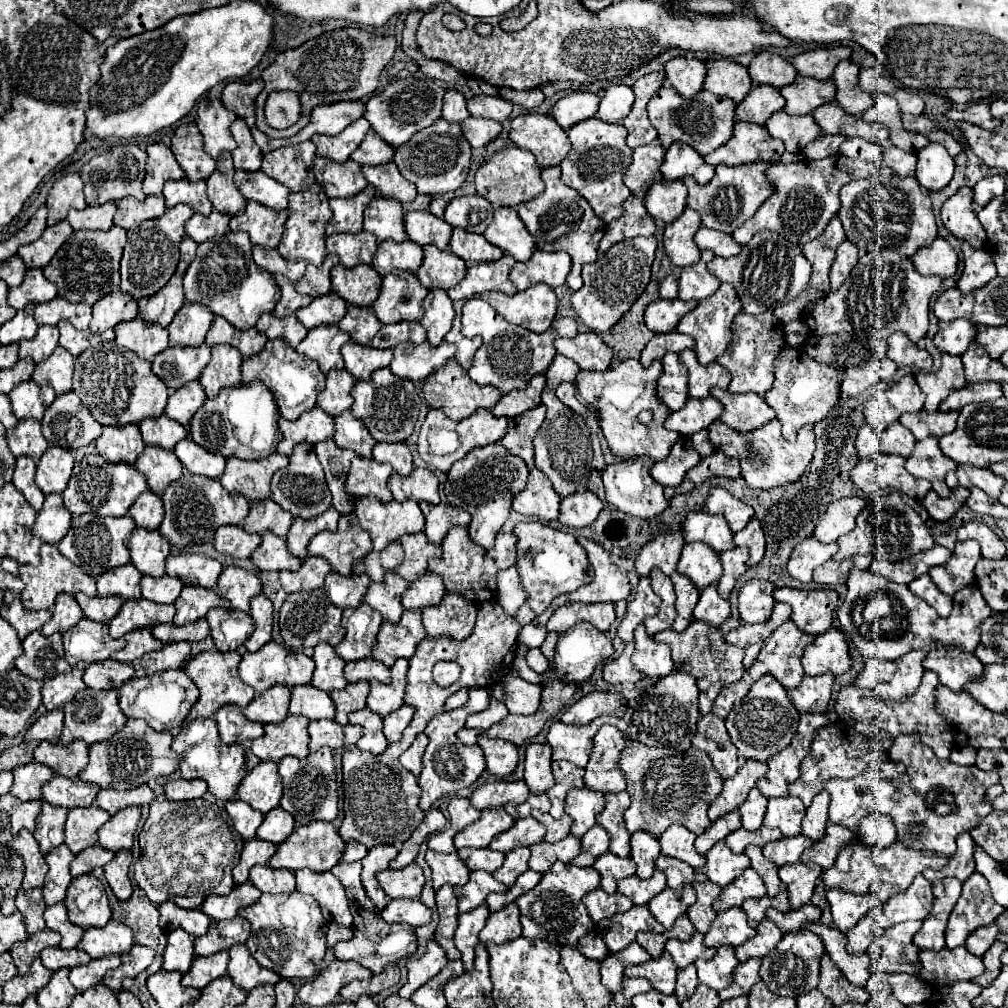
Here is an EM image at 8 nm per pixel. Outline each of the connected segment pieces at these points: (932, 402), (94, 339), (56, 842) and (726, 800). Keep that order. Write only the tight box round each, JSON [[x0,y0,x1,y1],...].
[[914,354,966,412],[58,320,114,356],[34,800,66,854],[708,760,766,822]]

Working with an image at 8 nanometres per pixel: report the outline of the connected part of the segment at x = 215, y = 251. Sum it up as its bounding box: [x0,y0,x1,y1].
[184,230,278,330]

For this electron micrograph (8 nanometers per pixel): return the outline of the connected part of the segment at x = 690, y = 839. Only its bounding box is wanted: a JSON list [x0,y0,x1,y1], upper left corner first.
[658,824,706,870]

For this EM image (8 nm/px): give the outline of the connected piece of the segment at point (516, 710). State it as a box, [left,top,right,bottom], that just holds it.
[502,674,542,716]

